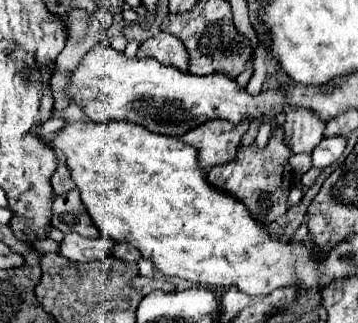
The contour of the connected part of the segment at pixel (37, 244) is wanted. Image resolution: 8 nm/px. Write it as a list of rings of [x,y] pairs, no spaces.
[[[49,238],[37,239],[33,243],[33,247],[41,254],[48,252],[59,253],[58,243]]]

